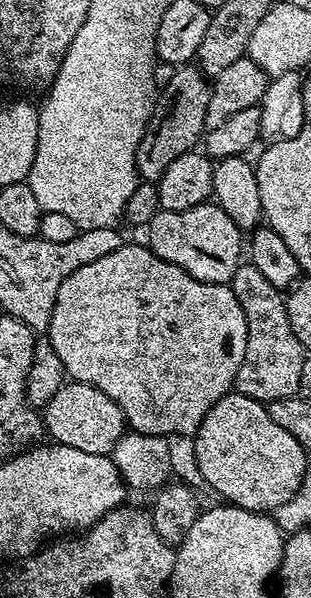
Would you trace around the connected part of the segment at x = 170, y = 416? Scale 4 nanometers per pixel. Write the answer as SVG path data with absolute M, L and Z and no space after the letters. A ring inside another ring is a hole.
M123 245L115 249L115 253L107 253L107 257L99 257L99 261L91 261L91 265L83 265L59 285L59 297L55 297L55 309L51 313L47 341L59 353L59 361L63 361L66 376L70 380L86 383L111 397L119 409L123 409L125 422L138 435L196 435L203 417L207 417L209 407L215 405L224 395L234 390L233 382L239 373L239 365L243 365L243 357L247 353L247 321L243 317L243 309L239 309L239 301L235 301L232 286L223 283L204 283L191 277L179 265L171 265L171 261L163 261L148 246L129 247Z

